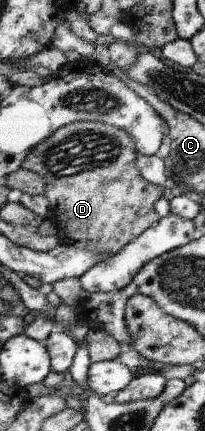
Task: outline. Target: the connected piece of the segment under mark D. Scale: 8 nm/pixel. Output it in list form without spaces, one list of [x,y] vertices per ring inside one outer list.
[[[82,120],[57,129],[33,147],[21,167],[45,179],[43,194],[51,205],[49,217],[58,229],[62,228],[68,237],[74,238],[75,244],[81,244],[92,252],[115,254],[160,219],[154,203],[162,197],[164,186],[150,183],[142,177],[136,165],[135,146],[135,140],[127,131],[102,122]]]

